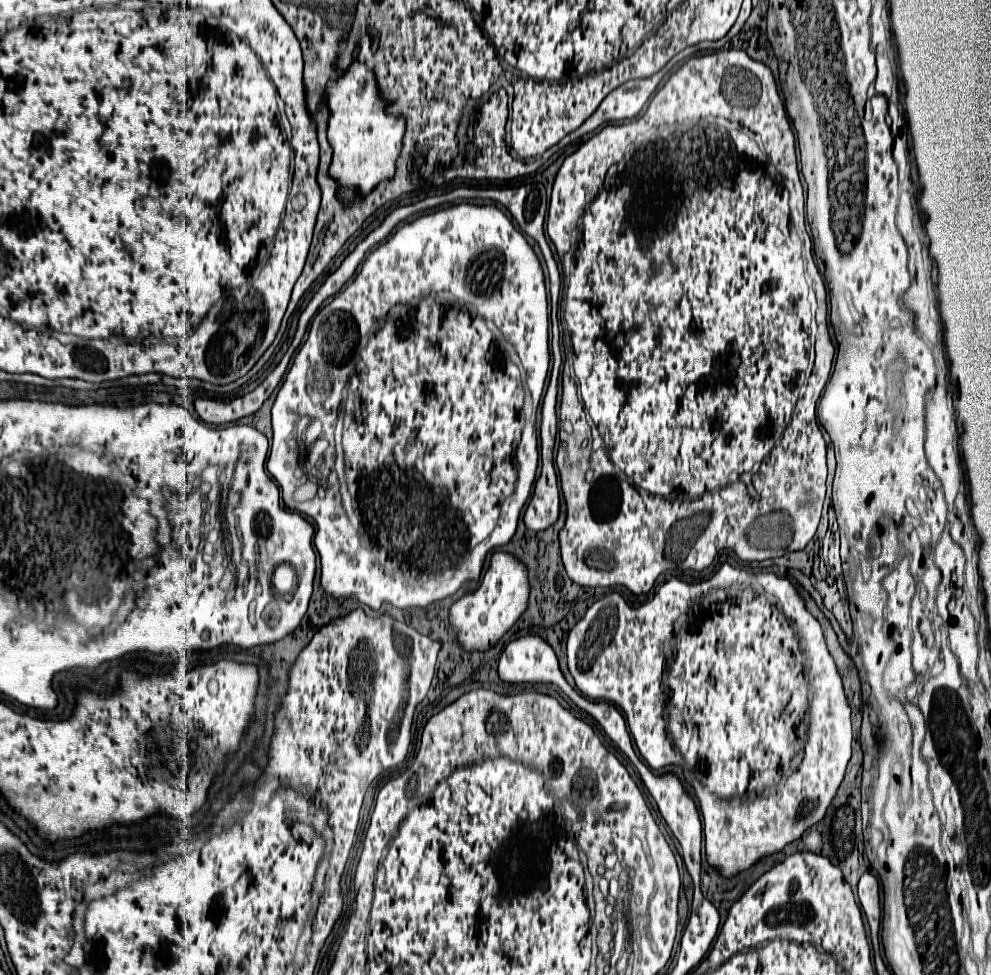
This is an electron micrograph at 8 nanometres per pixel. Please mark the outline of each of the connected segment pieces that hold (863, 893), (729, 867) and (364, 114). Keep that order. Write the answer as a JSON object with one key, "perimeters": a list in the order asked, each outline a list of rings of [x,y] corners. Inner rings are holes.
{"perimeters":[[[[865,873],[859,879],[857,895],[859,895],[861,909],[863,909],[867,923],[869,923],[869,933],[871,933],[871,937],[877,937],[879,925],[881,925],[881,905],[879,905],[879,881],[877,881],[877,877],[871,875],[871,873]]],[[[723,565],[709,581],[699,583],[699,585],[687,585],[687,583],[681,583],[681,581],[675,581],[675,579],[667,581],[663,587],[657,589],[657,593],[653,595],[653,599],[649,599],[649,603],[645,603],[637,609],[631,607],[619,593],[605,595],[603,599],[595,601],[587,609],[585,617],[571,629],[569,639],[567,639],[567,667],[569,667],[569,673],[575,679],[577,689],[585,697],[589,697],[589,699],[611,699],[613,703],[617,703],[621,707],[621,711],[627,717],[627,725],[631,729],[635,745],[637,745],[641,757],[647,761],[647,765],[651,769],[659,770],[659,767],[681,765],[681,762],[685,759],[685,763],[681,765],[685,779],[691,783],[691,777],[694,776],[701,781],[694,782],[694,784],[695,787],[700,787],[696,788],[695,792],[697,793],[701,815],[703,815],[707,861],[709,861],[709,865],[717,867],[725,877],[731,877],[737,871],[743,871],[743,869],[751,867],[761,857],[771,855],[775,851],[781,851],[787,843],[799,839],[811,825],[815,825],[817,821],[823,819],[827,807],[831,805],[831,801],[837,793],[839,783],[843,781],[845,767],[851,759],[851,739],[853,739],[853,735],[851,735],[851,709],[847,705],[837,667],[835,667],[833,657],[829,655],[829,651],[825,647],[825,639],[823,639],[819,623],[813,619],[811,613],[805,611],[801,597],[795,593],[795,587],[787,579],[779,579],[773,573],[753,575],[753,573],[743,573],[743,571],[737,571],[737,569],[729,569],[729,565]],[[665,685],[669,685],[669,689],[671,689],[671,705],[669,705],[667,713],[669,713],[669,733],[671,733],[673,739],[669,739],[669,733],[667,733],[667,719],[665,719],[665,691],[667,691],[667,687]],[[799,749],[803,749],[803,761],[799,763],[799,767],[795,771],[791,771],[789,777],[783,775],[787,771],[783,771],[785,765],[781,765],[781,763],[791,763],[793,755]]],[[[359,49],[353,51],[351,65],[325,87],[325,103],[329,109],[327,139],[333,149],[329,175],[337,181],[337,199],[343,205],[353,205],[355,199],[369,195],[377,183],[393,179],[405,137],[405,117],[387,111],[389,103],[377,91],[373,71],[357,59],[357,53]]]]}

